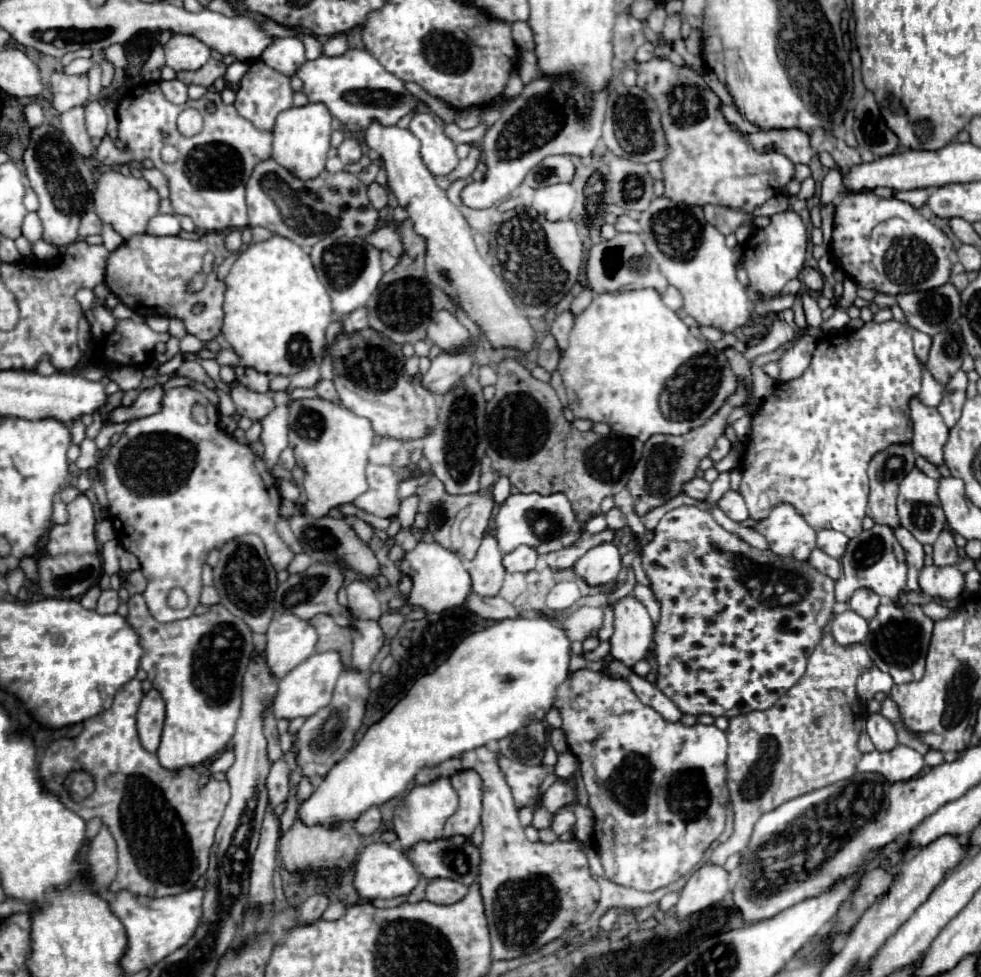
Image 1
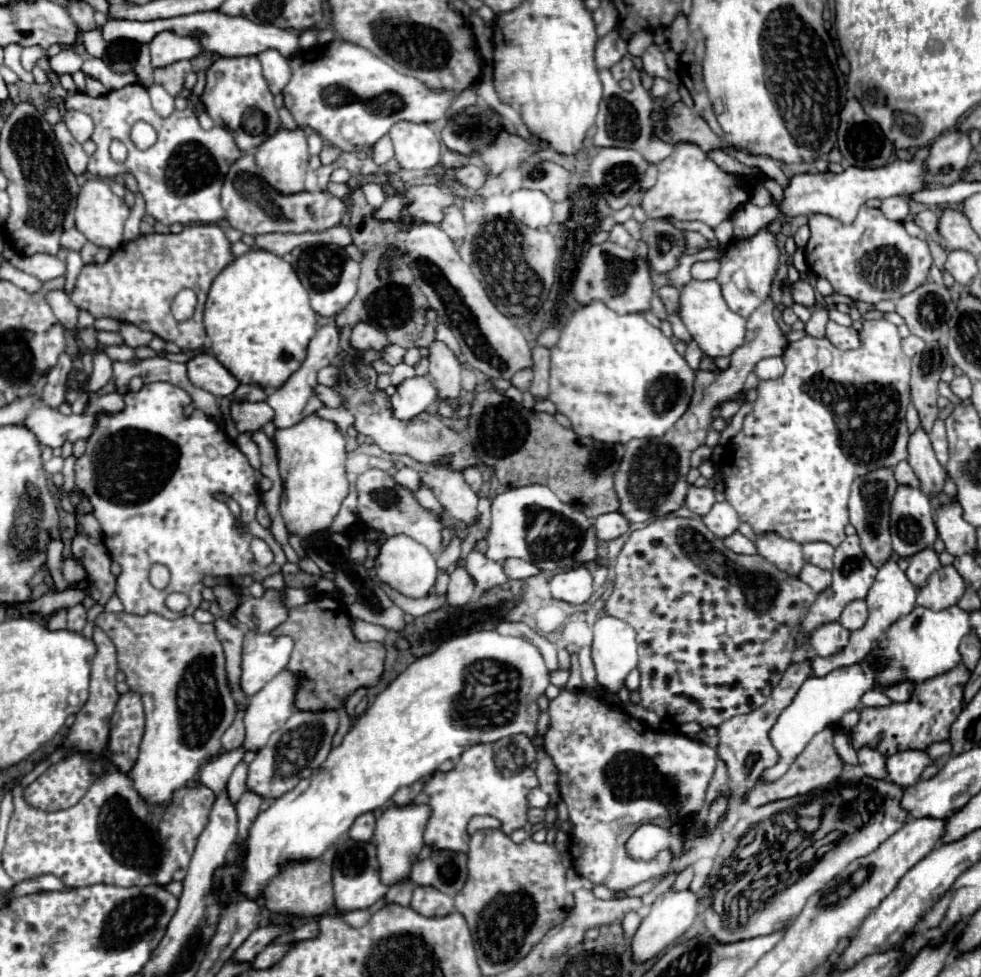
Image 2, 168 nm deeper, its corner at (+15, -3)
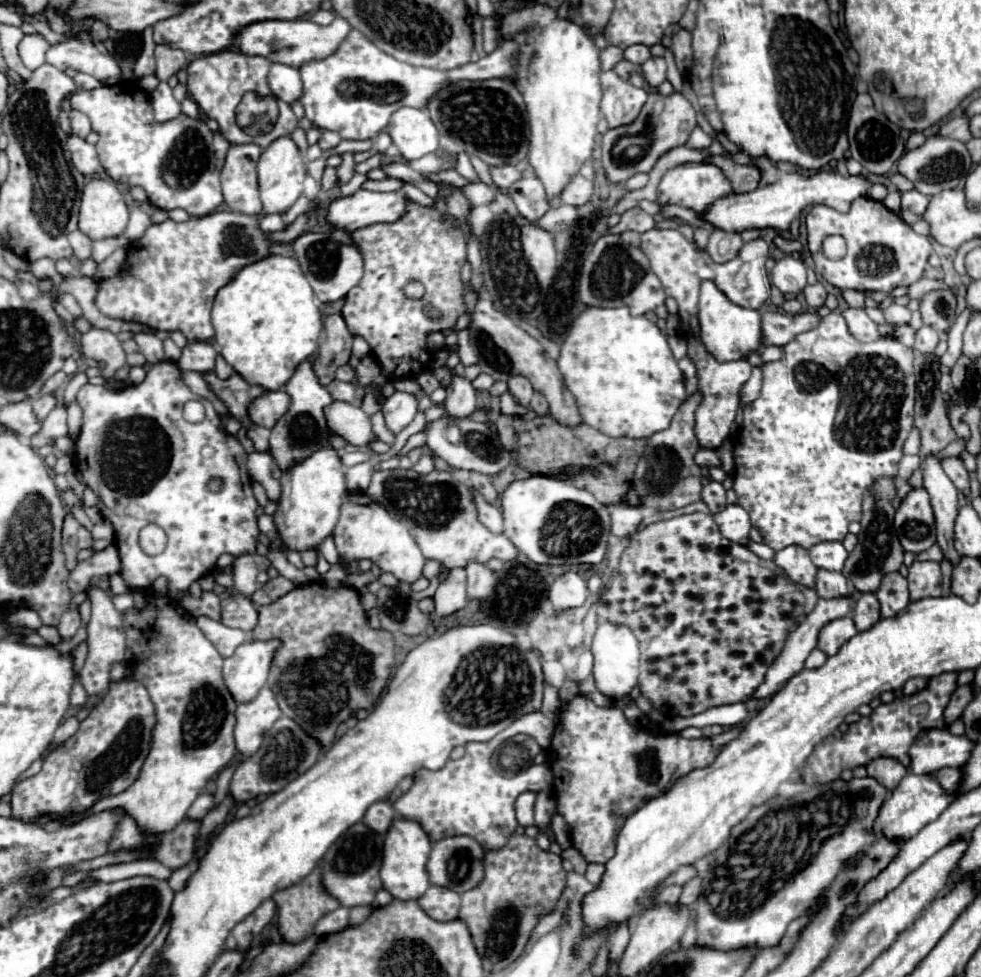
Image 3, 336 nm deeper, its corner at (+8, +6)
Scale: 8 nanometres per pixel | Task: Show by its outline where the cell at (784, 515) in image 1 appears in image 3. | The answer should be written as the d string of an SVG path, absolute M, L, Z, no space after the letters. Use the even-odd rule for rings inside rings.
M789 546L775 554L775 564L797 584L815 588L815 570L817 566L811 562L811 556L801 546Z

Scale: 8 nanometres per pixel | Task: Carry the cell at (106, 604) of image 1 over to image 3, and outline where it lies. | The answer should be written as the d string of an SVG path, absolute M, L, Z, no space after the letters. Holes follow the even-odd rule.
M75 608L67 610L67 612L61 616L61 622L59 622L59 626L57 626L57 630L59 630L59 636L63 638L63 642L71 640L71 638L75 636L75 632L79 630L79 626L81 626L79 612L77 612Z

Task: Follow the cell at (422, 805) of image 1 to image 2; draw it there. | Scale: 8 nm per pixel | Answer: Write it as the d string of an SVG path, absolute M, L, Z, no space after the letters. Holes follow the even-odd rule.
M392 805L388 807L376 821L374 841L378 847L378 863L380 863L380 879L388 885L394 885L396 881L410 875L410 867L416 861L416 855L424 847L424 829L428 819L432 817L430 805Z

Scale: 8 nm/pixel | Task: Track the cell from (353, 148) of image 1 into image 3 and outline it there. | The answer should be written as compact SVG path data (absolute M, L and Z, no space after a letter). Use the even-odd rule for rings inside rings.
M323 130L317 144L319 144L321 150L331 150L331 148L335 148L339 142L341 142L339 134L335 134L335 132L331 132L331 130Z

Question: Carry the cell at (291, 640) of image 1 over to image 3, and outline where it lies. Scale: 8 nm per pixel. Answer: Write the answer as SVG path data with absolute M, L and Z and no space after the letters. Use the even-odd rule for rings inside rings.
M277 640L247 642L235 650L235 656L225 660L223 680L237 704L251 702L251 698L255 698L255 694L265 686L277 648Z

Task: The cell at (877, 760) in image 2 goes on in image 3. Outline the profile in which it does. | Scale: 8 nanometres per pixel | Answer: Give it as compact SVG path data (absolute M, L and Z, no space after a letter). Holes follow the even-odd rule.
M877 758L867 766L867 774L877 782L883 782L887 792L893 792L899 780L907 774L907 768L893 758Z

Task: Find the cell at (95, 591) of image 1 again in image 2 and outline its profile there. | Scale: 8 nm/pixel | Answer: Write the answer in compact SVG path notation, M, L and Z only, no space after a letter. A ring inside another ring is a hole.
M68 607L58 609L58 611L50 617L48 627L50 627L50 629L64 629L64 627L66 627L66 613L68 613Z

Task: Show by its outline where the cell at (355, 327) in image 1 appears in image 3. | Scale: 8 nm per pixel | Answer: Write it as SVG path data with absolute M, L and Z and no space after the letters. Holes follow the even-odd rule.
M303 362L295 374L291 376L291 380L285 384L283 388L289 396L291 396L291 408L289 412L275 424L275 428L271 430L271 458L275 460L277 468L281 472L289 470L291 466L295 466L295 462L303 462L303 458L309 458L315 450L321 450L323 446L329 446L329 432L327 432L327 422L323 416L323 408L327 404L333 402L331 394L319 384L311 362Z

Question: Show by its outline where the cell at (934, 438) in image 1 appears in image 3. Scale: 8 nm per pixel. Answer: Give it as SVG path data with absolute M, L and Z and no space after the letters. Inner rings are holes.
M935 456L925 458L921 462L921 468L923 468L923 486L931 498L931 506L937 520L937 544L943 556L951 562L951 566L957 566L961 560L961 556L953 548L953 528L959 512L957 488L947 478L947 474L943 474L941 462Z

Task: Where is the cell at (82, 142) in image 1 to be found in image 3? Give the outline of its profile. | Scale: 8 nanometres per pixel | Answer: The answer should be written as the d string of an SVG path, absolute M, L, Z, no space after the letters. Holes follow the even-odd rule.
M71 136L67 146L69 146L71 156L73 156L73 166L81 174L93 176L97 172L97 168L99 168L99 156L97 156L95 146L87 144L83 138L77 138L77 136Z

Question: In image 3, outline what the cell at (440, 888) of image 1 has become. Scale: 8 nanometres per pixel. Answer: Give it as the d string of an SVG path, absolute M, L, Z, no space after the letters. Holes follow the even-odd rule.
M431 886L425 896L421 896L419 906L425 910L425 914L437 922L449 922L455 920L461 906L461 896L449 888Z

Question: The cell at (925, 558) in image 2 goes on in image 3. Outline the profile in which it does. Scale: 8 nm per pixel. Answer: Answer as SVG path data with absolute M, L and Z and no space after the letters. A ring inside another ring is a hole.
M913 562L909 568L909 600L917 602L929 596L943 596L939 562Z

